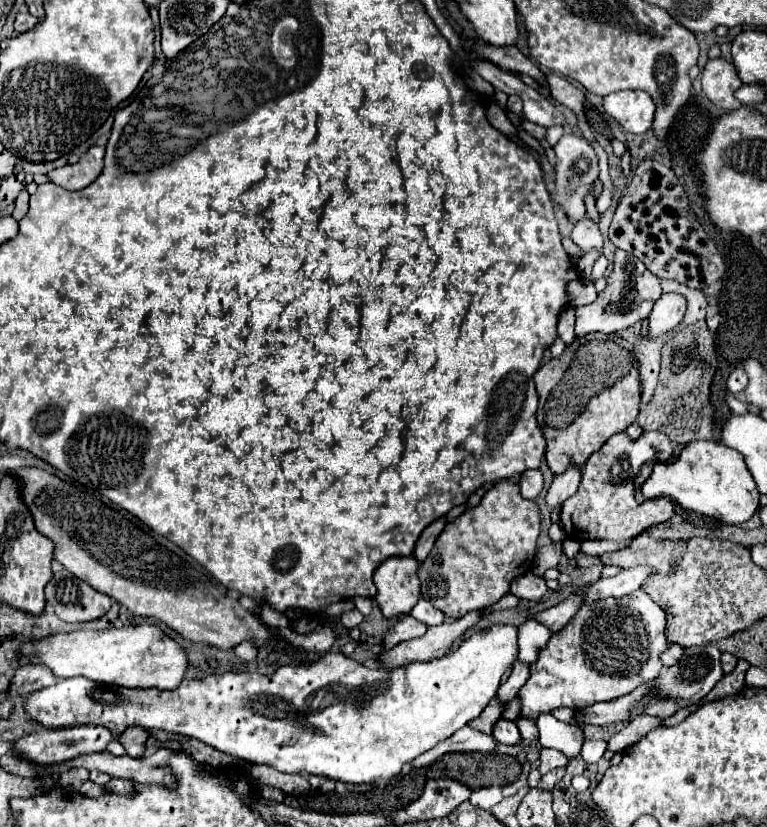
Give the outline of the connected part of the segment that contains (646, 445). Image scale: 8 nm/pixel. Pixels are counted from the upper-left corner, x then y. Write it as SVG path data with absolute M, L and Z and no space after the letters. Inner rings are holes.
M625 431L615 433L607 445L603 445L603 449L587 459L577 493L569 497L561 507L561 527L565 529L567 537L573 541L605 539L621 543L637 537L653 525L669 521L673 515L673 503L669 499L647 499L637 503L633 479L637 477L643 463L669 461L671 455L673 445L659 431L645 431L635 441L631 441Z

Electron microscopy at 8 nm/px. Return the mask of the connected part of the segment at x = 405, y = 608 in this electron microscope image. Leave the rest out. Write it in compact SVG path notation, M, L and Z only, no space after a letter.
M413 557L387 559L375 569L373 583L377 587L377 605L381 613L391 619L409 613L419 601L419 563Z

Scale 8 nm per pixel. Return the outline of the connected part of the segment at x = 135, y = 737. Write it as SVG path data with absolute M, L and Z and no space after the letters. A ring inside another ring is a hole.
M131 727L127 731L121 733L119 737L119 743L125 747L125 753L129 757L135 757L135 759L141 759L143 753L145 753L145 741L147 741L149 733L141 727Z

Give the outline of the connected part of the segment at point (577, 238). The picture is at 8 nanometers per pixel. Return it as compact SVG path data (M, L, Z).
M579 221L579 223L575 223L573 233L571 233L571 239L575 241L575 245L577 245L579 249L583 249L579 257L577 257L577 255L571 257L573 265L577 265L577 261L579 261L585 253L589 253L591 249L601 249L601 247L603 247L603 237L601 237L601 233L599 233L597 223L593 223L593 221Z

